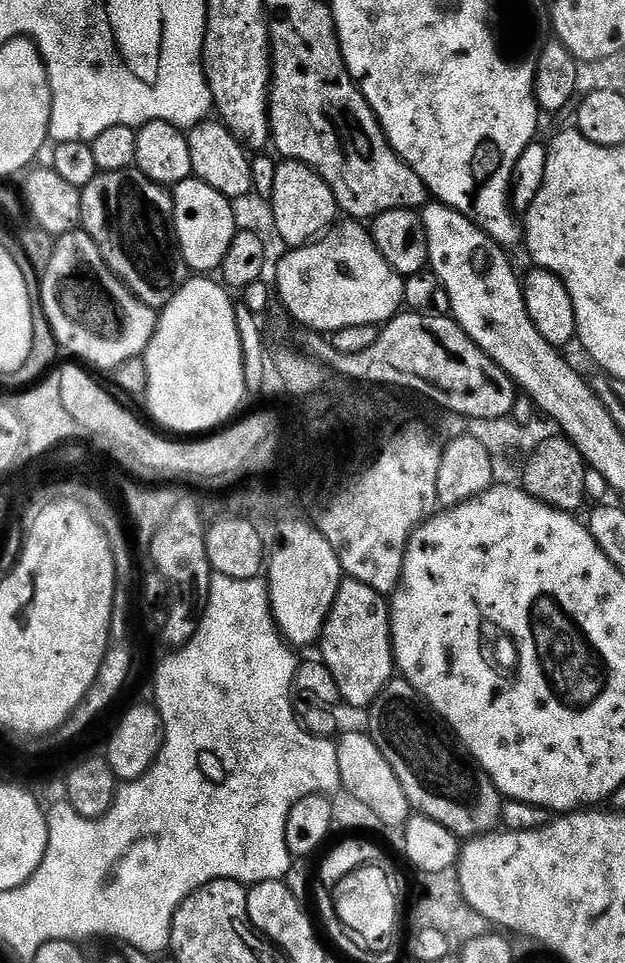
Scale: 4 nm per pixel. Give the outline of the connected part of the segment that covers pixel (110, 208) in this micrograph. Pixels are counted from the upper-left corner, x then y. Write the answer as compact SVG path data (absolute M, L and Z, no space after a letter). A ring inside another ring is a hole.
M135 167L117 172L97 172L94 182L87 184L80 193L80 224L83 231L94 238L108 269L146 306L162 310L189 279L190 269L176 243L171 191L165 185L155 184Z

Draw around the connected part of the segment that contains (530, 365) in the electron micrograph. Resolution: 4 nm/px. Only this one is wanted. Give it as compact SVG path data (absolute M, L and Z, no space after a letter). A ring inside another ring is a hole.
M429 202L422 209L422 219L426 238L428 239L428 262L430 270L446 286L446 294L450 294L451 315L460 323L462 330L507 376L516 383L521 393L528 388L528 378L532 380L572 380L578 379L581 373L572 364L563 360L561 353L530 322L530 314L526 310L524 290L521 277L516 277L512 264L508 261L509 253L497 244L488 233L483 232L469 216L463 216L458 210L439 202Z

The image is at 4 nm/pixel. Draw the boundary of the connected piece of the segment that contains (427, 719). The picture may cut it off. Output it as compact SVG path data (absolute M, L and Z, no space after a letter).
M406 682L398 689L395 683L386 685L368 709L367 733L374 746L382 750L382 758L390 762L398 786L402 786L409 805L419 815L446 826L457 838L482 836L501 823L502 794L496 783L461 747L451 726L424 703L414 686Z

